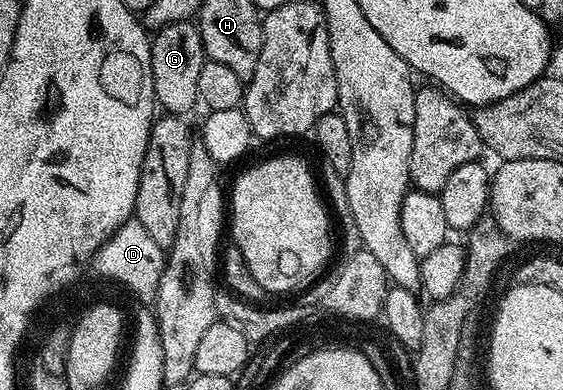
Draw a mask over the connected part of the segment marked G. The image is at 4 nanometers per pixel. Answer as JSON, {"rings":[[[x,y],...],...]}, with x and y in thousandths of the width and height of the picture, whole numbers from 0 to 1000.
{"rings":[[[337,51],[306,56],[279,74],[266,108],[270,159],[270,221],[279,274],[290,290],[329,300],[353,264],[352,223],[355,179],[368,159],[368,138],[359,115],[350,59]]]}

